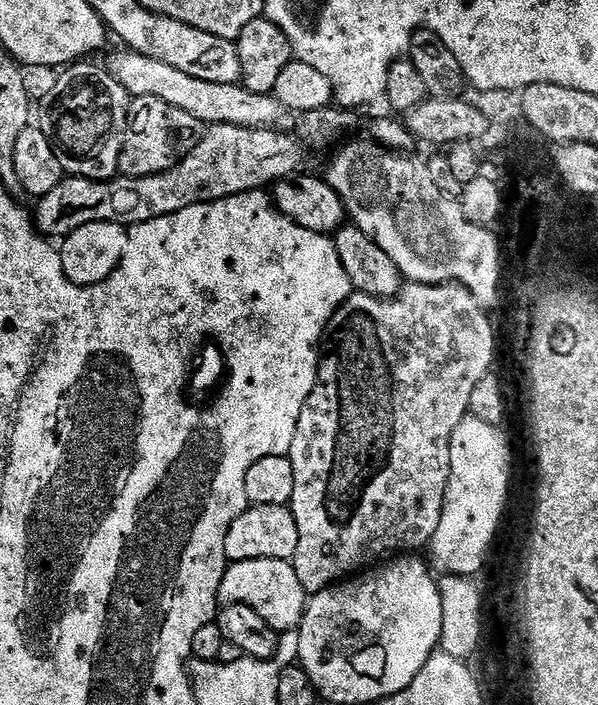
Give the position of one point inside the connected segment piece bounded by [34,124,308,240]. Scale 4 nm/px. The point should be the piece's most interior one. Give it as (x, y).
(229, 160)

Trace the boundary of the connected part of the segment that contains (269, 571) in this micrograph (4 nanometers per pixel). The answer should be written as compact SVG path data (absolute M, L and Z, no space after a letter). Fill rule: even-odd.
M238 560L229 563L220 587L220 600L224 604L249 604L262 614L262 618L266 618L266 622L270 622L275 632L281 634L295 633L299 629L309 599L302 582L298 582L291 560ZM260 596L272 597L260 600Z

